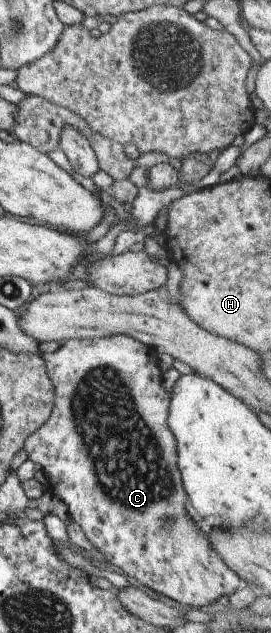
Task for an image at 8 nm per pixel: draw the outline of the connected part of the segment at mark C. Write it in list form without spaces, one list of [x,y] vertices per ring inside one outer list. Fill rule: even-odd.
[[[111,335],[94,339],[67,339],[53,352],[36,351],[36,353],[42,358],[46,375],[52,384],[54,405],[49,418],[35,432],[27,436],[22,448],[27,453],[28,459],[33,464],[37,464],[44,472],[49,486],[48,490],[61,499],[61,502],[66,506],[69,518],[79,525],[79,528],[89,540],[89,544],[94,546],[97,552],[101,552],[103,558],[109,563],[137,580],[141,586],[147,586],[156,594],[167,596],[167,598],[179,602],[181,606],[185,604],[185,606],[193,609],[210,609],[217,606],[217,600],[221,596],[229,596],[235,590],[241,589],[243,587],[242,580],[235,576],[220,557],[209,548],[205,538],[199,534],[200,530],[193,526],[191,518],[187,516],[186,492],[181,485],[180,474],[176,465],[175,437],[167,426],[170,396],[165,393],[162,387],[162,374],[159,371],[156,352],[130,336]]]

